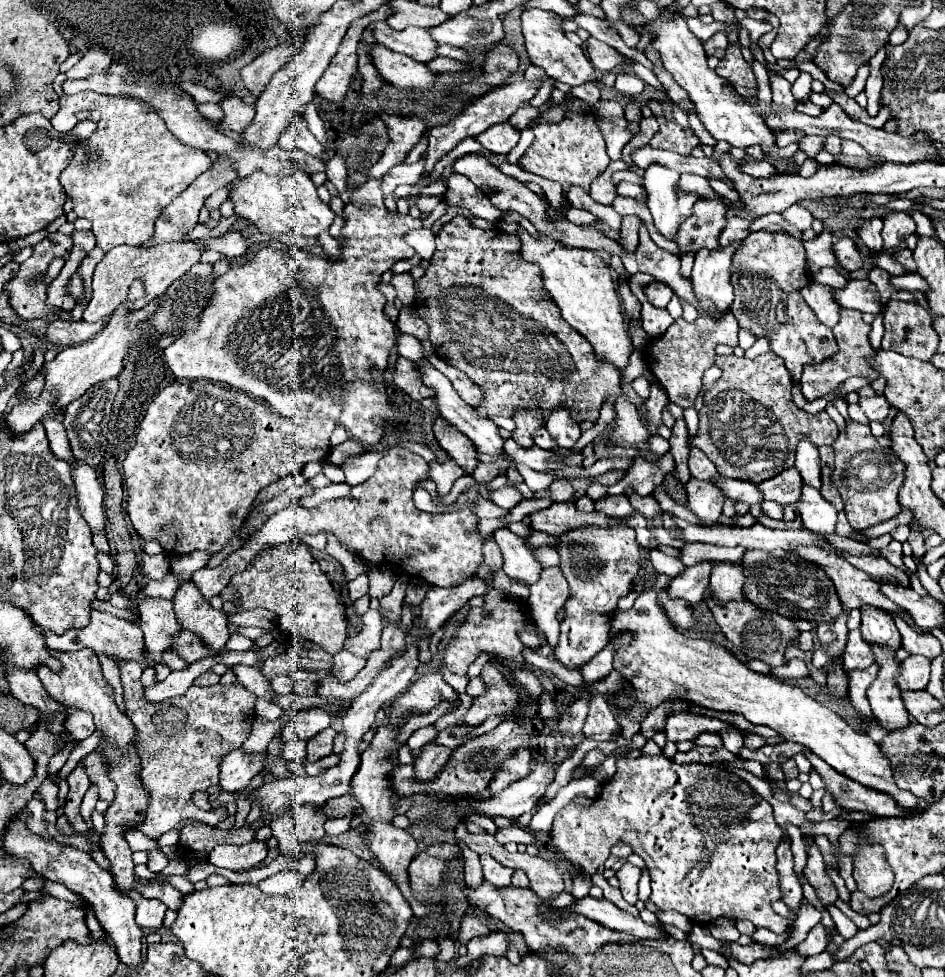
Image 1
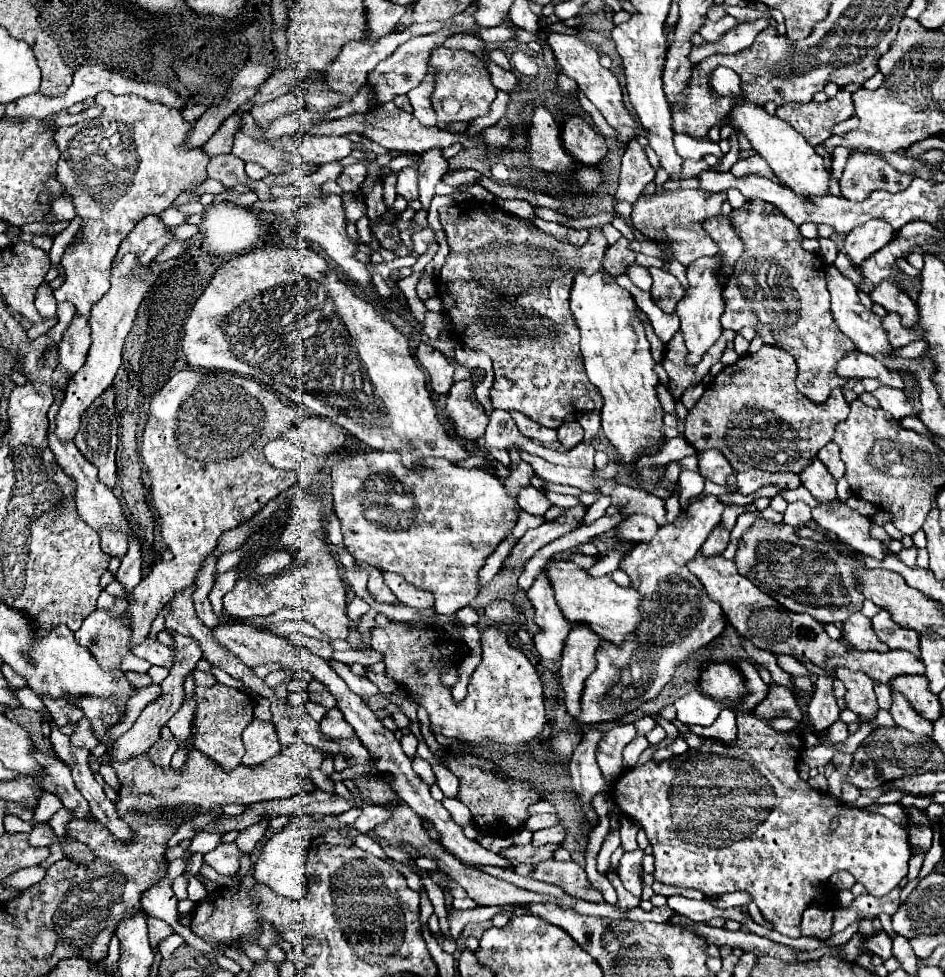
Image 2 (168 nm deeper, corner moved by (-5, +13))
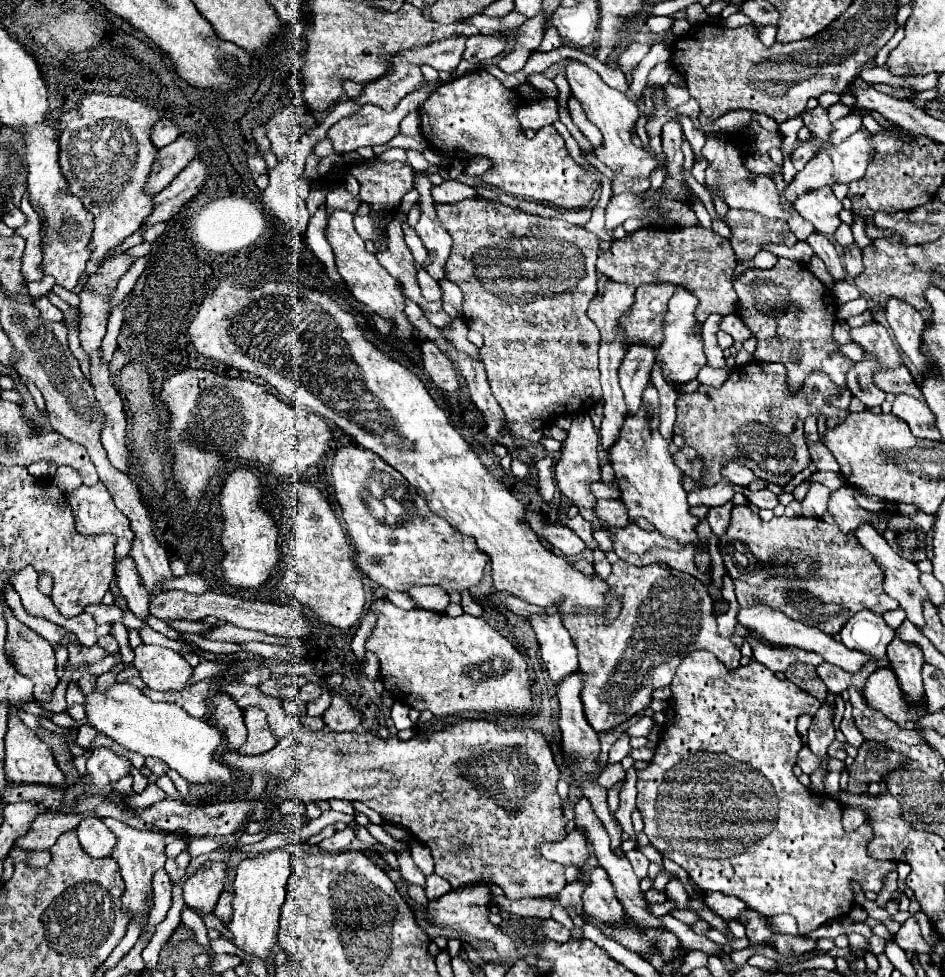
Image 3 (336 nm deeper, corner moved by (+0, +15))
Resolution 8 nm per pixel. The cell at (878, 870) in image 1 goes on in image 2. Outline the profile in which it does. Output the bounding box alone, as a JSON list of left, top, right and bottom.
[613,663,911,937]

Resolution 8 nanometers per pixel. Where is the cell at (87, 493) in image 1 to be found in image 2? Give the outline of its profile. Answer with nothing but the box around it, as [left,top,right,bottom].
[99,529,127,559]

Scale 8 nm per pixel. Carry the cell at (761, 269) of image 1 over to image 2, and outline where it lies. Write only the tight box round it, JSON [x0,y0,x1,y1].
[723,199,857,403]

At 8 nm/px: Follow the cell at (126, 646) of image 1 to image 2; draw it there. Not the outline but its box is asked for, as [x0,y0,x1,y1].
[133,639,173,669]

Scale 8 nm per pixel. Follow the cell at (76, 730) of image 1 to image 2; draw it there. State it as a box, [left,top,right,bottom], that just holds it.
[42,695,83,727]

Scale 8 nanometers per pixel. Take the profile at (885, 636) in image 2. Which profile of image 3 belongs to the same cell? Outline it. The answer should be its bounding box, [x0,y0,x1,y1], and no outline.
[888,635,924,701]

